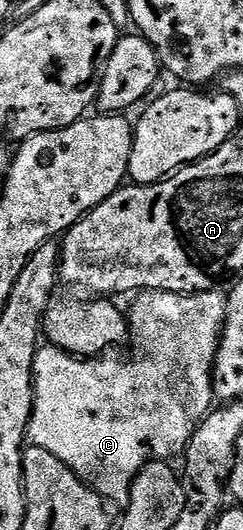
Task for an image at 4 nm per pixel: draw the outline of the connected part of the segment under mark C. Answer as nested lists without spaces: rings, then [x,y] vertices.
[[[218,289],[207,290],[203,294],[166,294],[160,290],[149,290],[138,295],[139,298],[131,306],[131,314],[129,310],[129,334],[135,338],[135,346],[139,350],[143,350],[140,354],[135,354],[132,358],[111,358],[115,356],[96,356],[94,358],[85,358],[74,354],[67,354],[63,350],[59,350],[56,346],[43,344],[36,349],[35,363],[33,364],[33,372],[35,373],[35,403],[33,404],[33,412],[31,413],[31,423],[27,426],[27,436],[30,445],[37,448],[45,448],[45,452],[53,452],[53,456],[57,456],[57,460],[61,460],[82,482],[96,490],[103,498],[103,501],[112,507],[126,508],[129,504],[129,496],[131,495],[131,482],[136,476],[142,472],[145,467],[153,462],[160,460],[171,460],[175,453],[186,451],[187,441],[191,439],[193,429],[193,421],[191,422],[191,414],[187,411],[187,406],[183,403],[181,395],[175,391],[175,385],[179,382],[179,361],[187,354],[187,386],[191,390],[195,390],[195,410],[199,416],[206,415],[213,406],[213,391],[211,388],[211,372],[215,368],[215,353],[219,347],[219,335],[223,329],[223,321],[225,320],[225,312],[227,311],[227,299]]]

